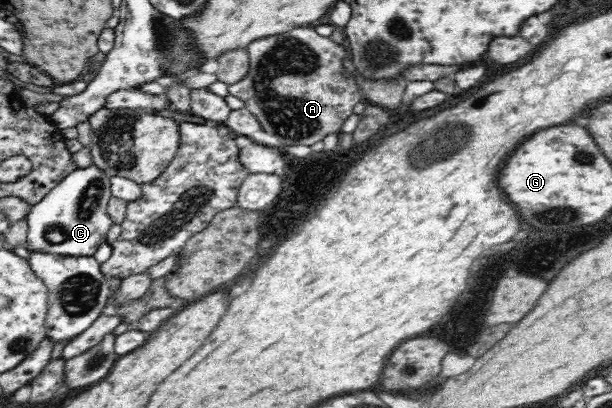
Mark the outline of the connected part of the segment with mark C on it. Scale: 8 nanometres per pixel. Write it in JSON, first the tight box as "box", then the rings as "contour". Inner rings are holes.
{"box":[26,164,114,256],"contour":[[[94,164],[89,168],[77,168],[63,178],[56,188],[49,191],[37,204],[32,205],[26,216],[28,224],[26,249],[31,253],[49,253],[63,256],[94,256],[100,244],[106,242],[109,227],[114,224],[107,213],[107,202],[111,198],[109,173],[106,174]]]}

